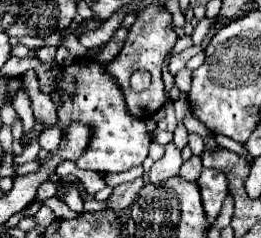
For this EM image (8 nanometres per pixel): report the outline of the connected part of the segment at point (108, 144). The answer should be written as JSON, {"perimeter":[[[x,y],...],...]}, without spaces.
{"perimeter":[[[76,58],[70,66],[60,68],[58,80],[54,82],[50,94],[60,94],[60,102],[56,102],[56,126],[62,132],[66,132],[72,122],[80,122],[92,132],[82,158],[76,162],[78,168],[110,174],[126,172],[144,162],[152,142],[152,136],[146,130],[146,120],[134,118],[126,112],[124,92],[102,62],[94,58]]]}

